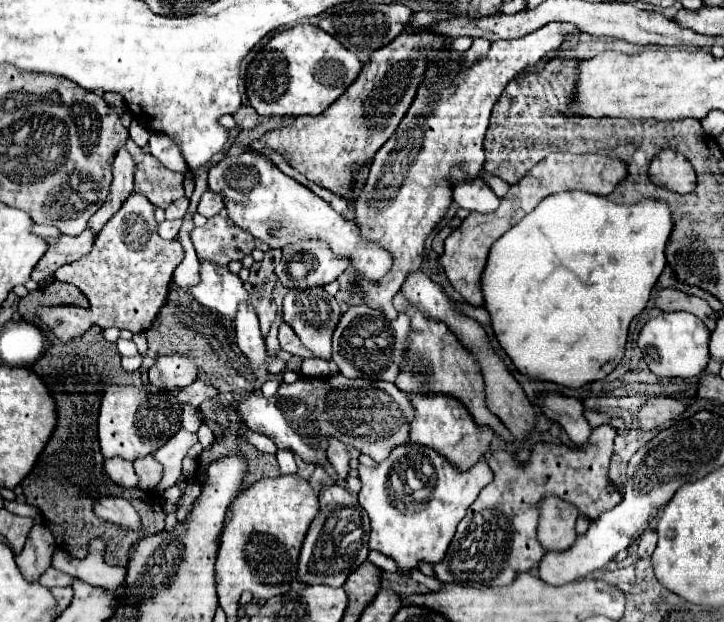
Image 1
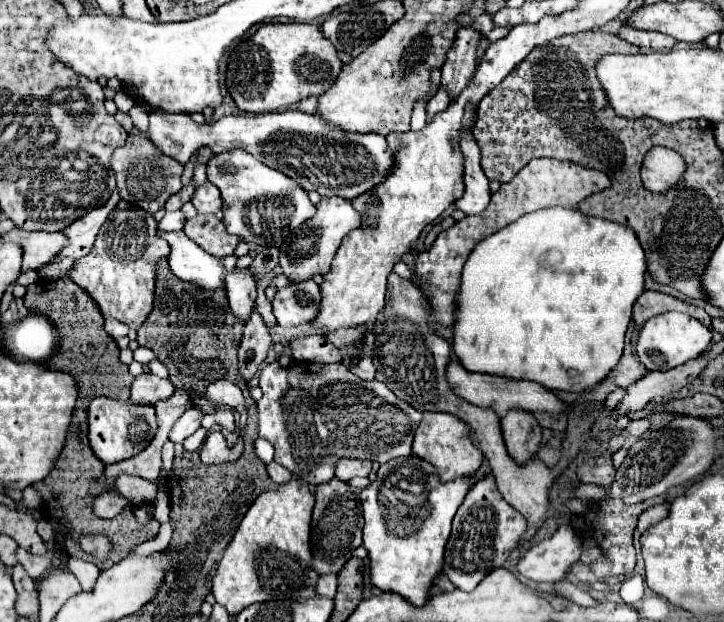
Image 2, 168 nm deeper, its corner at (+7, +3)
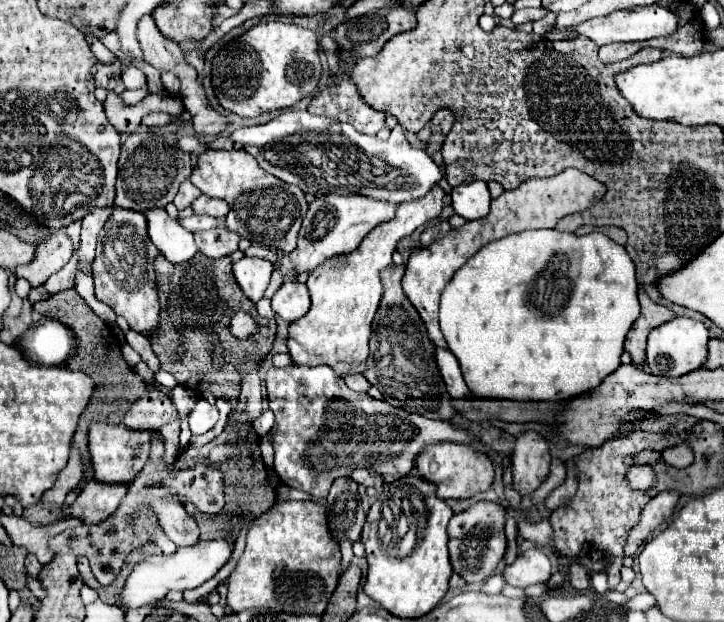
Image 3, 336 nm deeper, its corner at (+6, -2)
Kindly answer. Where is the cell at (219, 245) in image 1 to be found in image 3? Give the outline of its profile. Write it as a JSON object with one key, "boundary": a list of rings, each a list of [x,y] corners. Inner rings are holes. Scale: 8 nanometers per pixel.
{"boundary":[[[217,226],[213,230],[195,232],[195,244],[199,252],[209,258],[223,258],[237,250],[239,236],[235,232],[229,232],[225,226]]]}

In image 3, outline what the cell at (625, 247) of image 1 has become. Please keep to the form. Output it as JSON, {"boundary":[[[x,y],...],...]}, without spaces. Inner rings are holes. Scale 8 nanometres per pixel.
{"boundary":[[[543,228],[543,230],[525,230],[521,234],[509,234],[501,240],[493,240],[485,248],[481,248],[471,260],[455,272],[449,286],[443,290],[441,296],[441,332],[449,344],[449,350],[461,364],[461,372],[465,382],[469,384],[475,398],[511,398],[511,400],[545,400],[545,402],[559,402],[565,398],[579,396],[597,388],[611,372],[619,368],[619,358],[623,354],[625,334],[629,332],[631,324],[639,318],[639,300],[637,300],[637,280],[635,280],[635,264],[627,250],[607,238],[601,232],[591,232],[585,236],[577,236],[571,232],[561,232],[557,228]]]}

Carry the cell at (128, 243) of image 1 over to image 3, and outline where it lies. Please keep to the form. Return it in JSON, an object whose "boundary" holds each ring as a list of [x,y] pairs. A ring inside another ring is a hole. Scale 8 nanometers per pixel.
{"boundary":[[[113,208],[97,238],[97,256],[93,262],[95,298],[123,316],[131,330],[149,336],[159,326],[159,296],[155,286],[153,260],[159,256],[147,234],[147,220],[141,212]]]}

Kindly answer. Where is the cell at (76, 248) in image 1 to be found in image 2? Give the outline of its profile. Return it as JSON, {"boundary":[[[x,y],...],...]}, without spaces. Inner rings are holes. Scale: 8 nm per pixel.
{"boundary":[[[14,227],[6,235],[2,235],[4,241],[16,243],[22,247],[22,271],[38,269],[40,265],[50,263],[50,259],[62,249],[66,243],[66,237],[62,233],[46,233],[46,231],[24,231]]]}

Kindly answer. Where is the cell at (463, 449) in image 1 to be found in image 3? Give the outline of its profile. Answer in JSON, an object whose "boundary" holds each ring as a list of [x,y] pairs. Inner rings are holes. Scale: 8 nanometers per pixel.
{"boundary":[[[437,442],[437,444],[429,444],[421,450],[421,454],[417,456],[417,470],[419,476],[435,482],[437,486],[437,496],[439,498],[469,498],[481,490],[487,490],[493,482],[495,470],[491,460],[471,448],[469,444],[457,444],[457,442]]]}

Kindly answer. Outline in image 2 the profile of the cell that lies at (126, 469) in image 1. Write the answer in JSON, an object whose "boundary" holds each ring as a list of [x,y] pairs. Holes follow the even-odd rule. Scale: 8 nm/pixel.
{"boundary":[[[120,475],[116,479],[116,489],[126,499],[130,499],[134,505],[138,501],[154,505],[156,497],[158,497],[158,489],[156,489],[156,485],[152,481],[146,481],[146,479],[140,479],[140,477],[132,477],[132,475]]]}

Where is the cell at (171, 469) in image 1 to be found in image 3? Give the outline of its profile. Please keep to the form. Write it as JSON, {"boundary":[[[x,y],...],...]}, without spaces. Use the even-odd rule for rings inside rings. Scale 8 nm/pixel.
{"boundary":[[[199,400],[189,414],[189,428],[193,434],[205,434],[215,426],[217,420],[219,420],[217,408],[213,408],[207,400]]]}

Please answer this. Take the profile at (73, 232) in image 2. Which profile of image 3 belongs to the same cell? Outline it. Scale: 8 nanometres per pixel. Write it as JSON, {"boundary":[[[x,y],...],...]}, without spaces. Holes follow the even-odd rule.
{"boundary":[[[65,228],[55,230],[45,240],[39,240],[37,254],[31,264],[17,268],[17,278],[25,278],[33,288],[41,286],[51,274],[59,272],[73,254],[73,240]]]}

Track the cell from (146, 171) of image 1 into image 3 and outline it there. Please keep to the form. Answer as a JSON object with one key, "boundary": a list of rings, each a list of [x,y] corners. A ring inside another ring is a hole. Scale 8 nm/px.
{"boundary":[[[175,118],[169,126],[135,132],[123,140],[115,196],[115,204],[119,208],[129,208],[137,212],[145,212],[149,208],[165,208],[175,198],[179,184],[191,176],[191,160],[183,150],[177,148],[175,130],[179,124],[181,120]]]}

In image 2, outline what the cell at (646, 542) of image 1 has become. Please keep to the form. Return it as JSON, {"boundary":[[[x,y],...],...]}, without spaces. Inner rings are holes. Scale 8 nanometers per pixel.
{"boundary":[[[654,505],[654,507],[648,507],[646,511],[640,513],[638,523],[636,523],[636,531],[638,531],[638,533],[644,533],[650,525],[662,521],[664,515],[668,515],[668,505]]]}

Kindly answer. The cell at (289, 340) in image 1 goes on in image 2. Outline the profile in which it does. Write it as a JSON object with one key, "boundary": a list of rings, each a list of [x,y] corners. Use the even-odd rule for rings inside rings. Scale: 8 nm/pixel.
{"boundary":[[[310,335],[310,337],[302,337],[302,339],[294,339],[290,343],[290,349],[292,349],[292,355],[296,361],[342,363],[342,353],[338,353],[324,335]]]}

